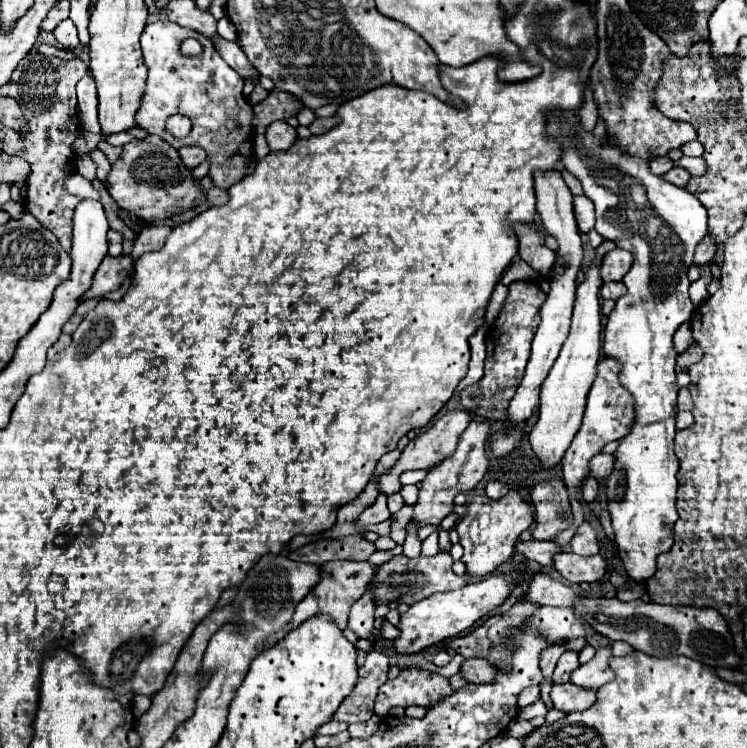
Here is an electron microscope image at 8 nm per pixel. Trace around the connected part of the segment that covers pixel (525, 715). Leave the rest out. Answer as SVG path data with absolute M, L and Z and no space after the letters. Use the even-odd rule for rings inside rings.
M539 697L539 700L537 700L535 703L525 708L521 708L518 716L526 720L531 720L538 716L545 716L547 713L548 709L544 704L542 698Z

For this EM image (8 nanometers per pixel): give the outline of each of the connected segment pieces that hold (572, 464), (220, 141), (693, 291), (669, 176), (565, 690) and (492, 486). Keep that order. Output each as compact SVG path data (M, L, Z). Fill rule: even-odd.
M604 357L598 363L598 373L594 379L594 385L588 393L588 401L586 401L586 413L582 419L582 427L576 433L572 447L566 451L566 455L562 457L562 475L564 475L564 483L570 495L570 505L572 505L572 525L564 531L560 531L554 539L554 543L562 549L568 551L570 547L570 539L574 537L574 533L578 531L578 527L584 523L584 511L582 511L582 503L576 499L576 493L582 487L582 481L588 477L588 459L592 459L596 453L602 451L602 447L610 441L618 441L622 435L626 435L626 431L630 429L630 419L634 419L634 407L630 407L630 395L626 395L626 389L622 389L622 385L618 383L618 363L614 363L614 359Z
M168 19L148 23L142 33L142 53L148 67L146 91L136 113L136 123L150 135L158 135L174 149L182 147L202 147L206 151L206 161L210 163L208 177L214 187L228 189L236 179L246 175L246 169L254 161L252 141L254 141L254 111L248 105L242 87L244 79L214 51L208 37L198 31L180 27ZM186 37L194 37L202 43L204 53L200 57L180 55L180 43ZM170 115L186 115L192 121L192 131L186 139L174 139L164 131L164 123Z
M706 263L706 265L702 267L702 275L700 275L700 279L694 281L694 283L690 285L690 299L692 299L694 305L700 305L702 301L708 299L708 289L706 289L706 287L708 287L708 283L712 281L710 267L712 267L712 263Z
M674 167L674 169L670 169L668 173L664 173L662 179L668 181L668 183L674 183L674 185L678 185L678 187L686 187L686 183L688 183L688 179L690 179L690 173L688 173L686 169L682 169L682 167Z
M562 683L562 685L552 685L550 699L552 699L554 709L558 711L564 711L564 713L584 711L594 703L596 691L574 687L572 683Z
M490 481L486 485L486 495L492 497L492 499L498 499L498 497L506 495L506 491L508 491L508 485L506 483L500 483L500 481Z

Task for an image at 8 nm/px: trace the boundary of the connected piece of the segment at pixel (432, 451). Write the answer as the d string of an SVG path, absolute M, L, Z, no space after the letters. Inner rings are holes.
M452 409L446 415L442 415L438 421L434 421L424 433L418 433L416 439L412 439L406 445L406 449L402 451L402 457L398 459L398 463L394 465L394 469L390 473L386 473L386 475L380 475L380 491L384 491L386 495L398 493L400 487L402 487L402 483L398 479L402 471L406 471L406 469L426 469L428 471L434 463L438 463L438 461L446 459L448 455L452 455L452 451L454 451L454 447L458 443L458 437L468 427L470 419L472 417L470 417L468 409Z

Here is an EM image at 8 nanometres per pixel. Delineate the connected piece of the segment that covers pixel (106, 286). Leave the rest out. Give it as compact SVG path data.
M106 255L94 275L92 287L82 295L82 299L92 299L92 297L104 297L110 291L116 291L124 277L128 277L134 269L134 261L130 255L120 255L120 257L110 257Z

